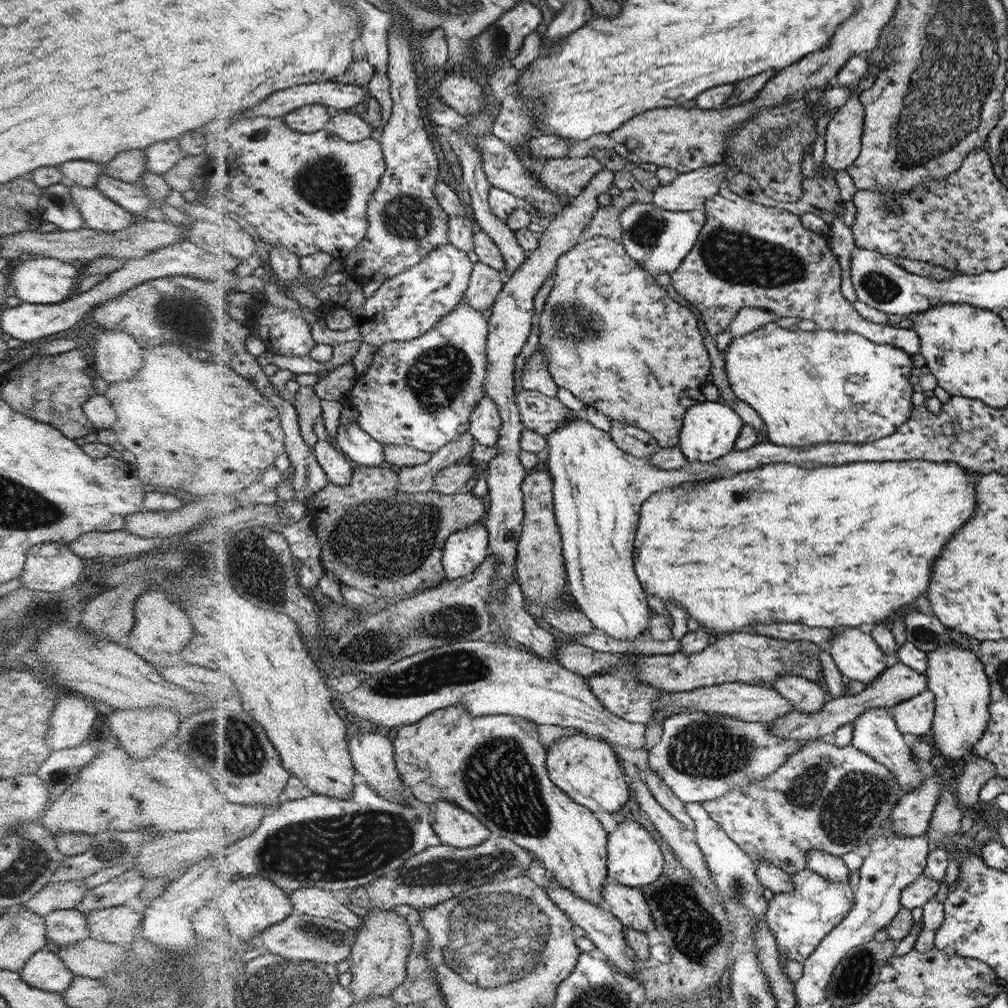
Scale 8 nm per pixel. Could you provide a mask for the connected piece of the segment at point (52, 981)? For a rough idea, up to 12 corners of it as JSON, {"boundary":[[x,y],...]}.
{"boundary":[[34,953],[20,974],[30,986],[67,991],[74,979],[59,955]]}

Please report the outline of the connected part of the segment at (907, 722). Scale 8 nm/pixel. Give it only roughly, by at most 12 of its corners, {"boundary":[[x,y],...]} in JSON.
{"boundary":[[926,690],[897,704],[902,734],[931,734],[935,694]]}

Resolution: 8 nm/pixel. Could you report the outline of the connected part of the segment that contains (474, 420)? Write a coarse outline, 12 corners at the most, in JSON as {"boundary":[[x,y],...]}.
{"boundary":[[485,394],[470,418],[469,433],[496,446],[501,416]]}

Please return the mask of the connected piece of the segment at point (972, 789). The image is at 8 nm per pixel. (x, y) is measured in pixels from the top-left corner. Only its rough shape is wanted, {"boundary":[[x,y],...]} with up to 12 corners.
{"boundary":[[970,757],[955,779],[959,808],[977,807],[982,786],[996,777],[991,760]]}

